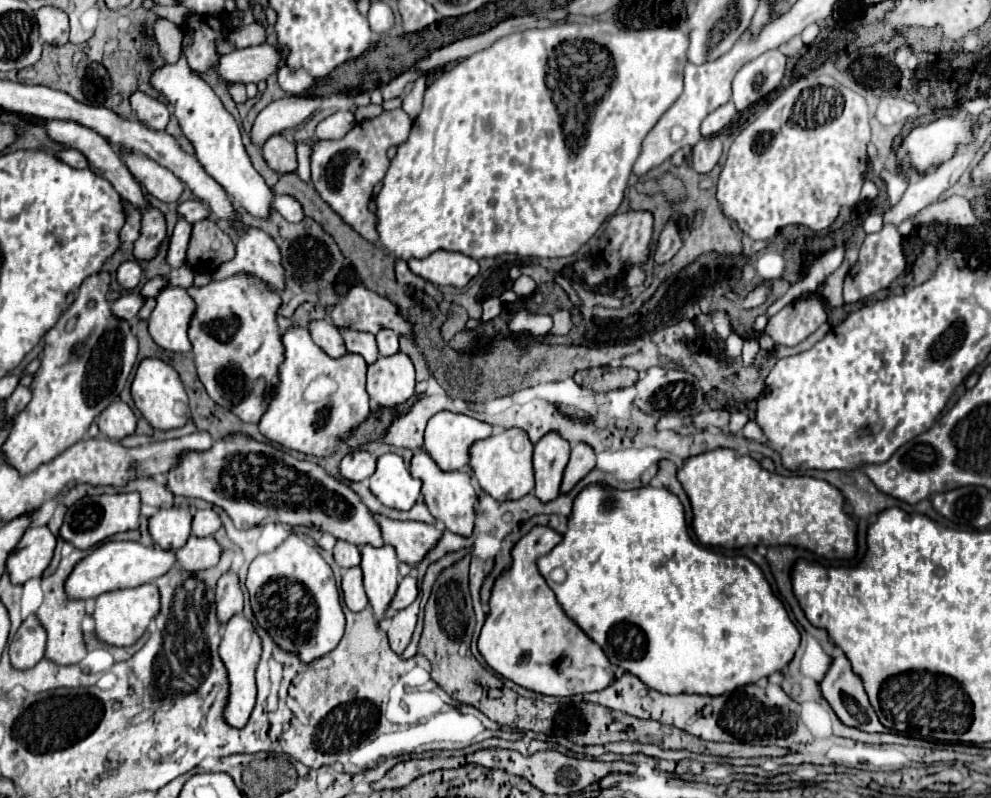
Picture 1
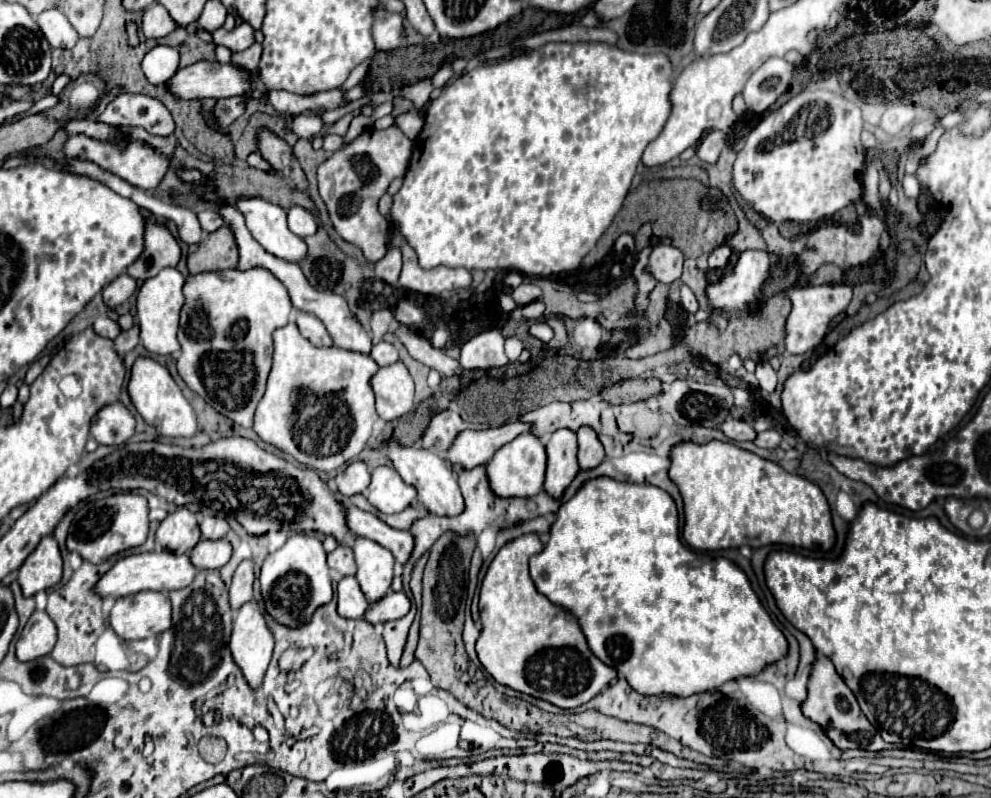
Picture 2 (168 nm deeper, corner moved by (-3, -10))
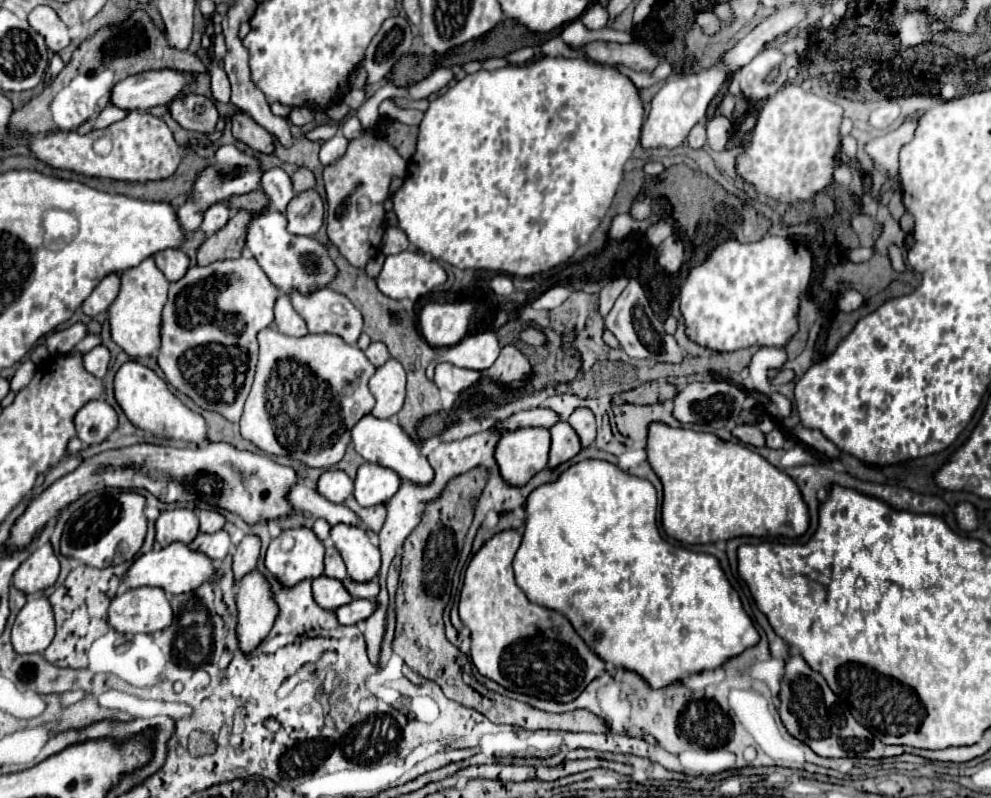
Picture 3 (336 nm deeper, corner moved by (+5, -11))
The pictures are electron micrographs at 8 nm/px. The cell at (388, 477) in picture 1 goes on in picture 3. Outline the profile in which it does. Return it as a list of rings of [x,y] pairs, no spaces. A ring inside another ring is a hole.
[[[365,463],[357,471],[353,497],[363,507],[383,505],[399,491],[399,485],[401,485],[401,479],[391,469]]]

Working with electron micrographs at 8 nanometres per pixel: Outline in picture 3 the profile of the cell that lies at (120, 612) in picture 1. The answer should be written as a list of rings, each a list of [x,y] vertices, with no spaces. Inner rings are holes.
[[[159,587],[129,589],[109,607],[109,625],[119,633],[155,633],[169,627],[171,621],[171,605]]]

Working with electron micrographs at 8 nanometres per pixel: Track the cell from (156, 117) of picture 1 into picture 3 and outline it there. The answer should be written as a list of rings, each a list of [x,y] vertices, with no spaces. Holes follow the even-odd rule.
[[[107,105],[95,119],[89,119],[89,121],[85,121],[77,131],[79,133],[89,133],[91,129],[103,129],[103,127],[109,127],[111,123],[115,123],[115,121],[121,121],[121,119],[125,119],[129,115],[129,111],[127,109],[121,109],[121,107],[117,107],[117,105]]]

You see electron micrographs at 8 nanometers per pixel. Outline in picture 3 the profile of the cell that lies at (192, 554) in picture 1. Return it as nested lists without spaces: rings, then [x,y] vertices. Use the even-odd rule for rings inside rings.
[[[217,531],[217,533],[211,533],[211,535],[199,533],[191,541],[189,549],[205,553],[211,561],[223,561],[225,555],[229,553],[229,545],[231,545],[231,541],[229,541],[227,531]]]

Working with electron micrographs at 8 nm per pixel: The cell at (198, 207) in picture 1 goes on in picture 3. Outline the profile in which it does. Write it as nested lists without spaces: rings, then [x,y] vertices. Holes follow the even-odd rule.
[[[215,203],[211,205],[205,213],[203,213],[203,223],[201,223],[201,231],[209,237],[213,233],[217,233],[227,221],[229,221],[229,207],[225,203]]]

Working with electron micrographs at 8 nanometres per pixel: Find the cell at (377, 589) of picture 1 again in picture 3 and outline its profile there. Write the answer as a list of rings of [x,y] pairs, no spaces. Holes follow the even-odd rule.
[[[335,525],[331,529],[331,541],[339,549],[347,573],[357,583],[367,583],[377,577],[381,567],[379,547],[371,543],[365,529],[357,529],[353,525]]]

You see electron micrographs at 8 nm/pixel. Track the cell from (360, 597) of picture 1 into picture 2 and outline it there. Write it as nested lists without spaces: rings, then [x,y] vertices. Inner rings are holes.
[[[345,576],[337,584],[337,612],[343,618],[363,618],[369,602],[365,600],[355,576]]]

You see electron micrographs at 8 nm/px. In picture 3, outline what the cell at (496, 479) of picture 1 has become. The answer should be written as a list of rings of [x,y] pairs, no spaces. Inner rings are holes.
[[[525,427],[505,433],[495,447],[495,461],[503,481],[511,487],[523,487],[547,465],[549,431]]]

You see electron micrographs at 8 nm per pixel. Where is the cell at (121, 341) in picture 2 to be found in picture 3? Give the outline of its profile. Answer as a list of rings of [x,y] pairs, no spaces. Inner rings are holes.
[[[97,345],[95,349],[91,349],[85,355],[85,369],[89,373],[93,373],[95,377],[105,377],[107,367],[109,367],[109,361],[111,361],[109,349],[105,345]]]

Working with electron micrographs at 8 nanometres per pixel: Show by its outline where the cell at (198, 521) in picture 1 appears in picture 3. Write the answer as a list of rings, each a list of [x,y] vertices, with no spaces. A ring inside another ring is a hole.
[[[201,511],[199,523],[201,523],[201,533],[215,533],[215,531],[223,529],[225,517],[217,511]]]

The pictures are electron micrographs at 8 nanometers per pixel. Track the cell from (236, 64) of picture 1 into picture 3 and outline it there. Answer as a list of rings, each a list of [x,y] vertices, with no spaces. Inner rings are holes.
[[[145,71],[119,81],[113,87],[111,103],[129,111],[147,111],[157,105],[169,105],[191,83],[195,83],[195,77],[185,71]]]

